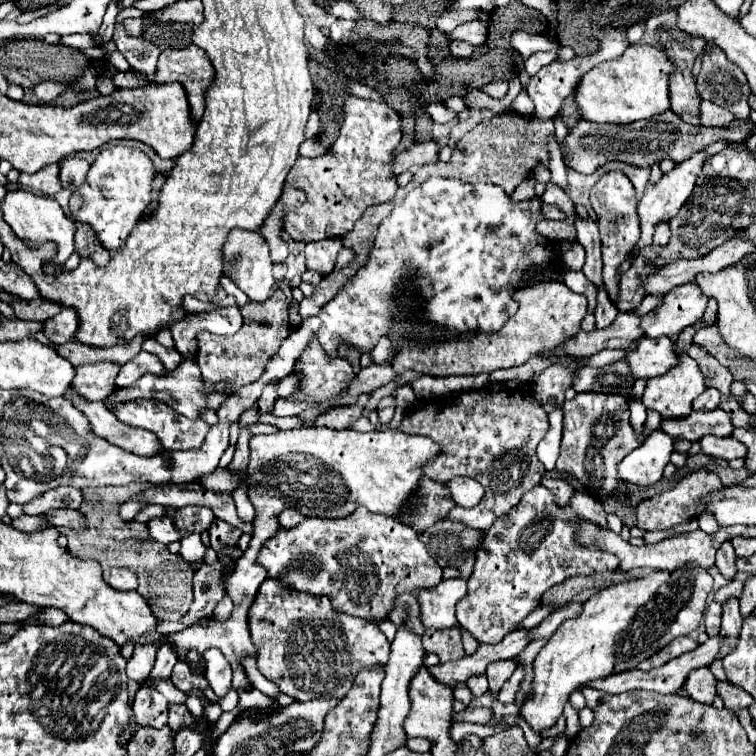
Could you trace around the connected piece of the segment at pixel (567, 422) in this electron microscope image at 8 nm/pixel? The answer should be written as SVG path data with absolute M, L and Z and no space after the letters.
M584 392L584 394L576 394L574 400L564 402L562 412L564 412L564 436L562 436L560 456L556 460L556 470L568 472L570 476L574 476L594 496L602 496L602 498L618 496L620 484L624 480L618 476L616 468L626 454L630 454L634 448L640 446L640 438L634 436L634 430L628 422L628 418L630 418L628 400L620 394L586 394Z

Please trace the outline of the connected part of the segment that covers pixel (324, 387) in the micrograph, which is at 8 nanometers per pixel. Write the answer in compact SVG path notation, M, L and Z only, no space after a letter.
M316 340L310 342L302 356L296 360L294 370L300 376L300 382L292 394L292 400L300 400L300 394L314 396L316 400L334 398L352 380L352 366L340 356L330 360Z

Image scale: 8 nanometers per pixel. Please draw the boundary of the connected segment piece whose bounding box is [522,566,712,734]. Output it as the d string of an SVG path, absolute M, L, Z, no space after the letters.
M690 566L674 572L654 570L644 578L608 586L586 600L582 614L562 622L534 660L532 694L526 696L522 706L522 716L532 730L540 734L554 726L570 694L582 684L632 670L670 640L696 632L710 590L712 576L700 566Z

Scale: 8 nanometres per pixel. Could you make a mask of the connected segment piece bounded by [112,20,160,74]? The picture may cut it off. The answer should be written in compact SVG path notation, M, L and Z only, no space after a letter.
M118 20L114 24L112 40L116 42L118 52L122 52L122 56L128 60L132 70L142 72L142 74L154 74L156 62L158 62L158 56L160 56L160 50L154 44L150 44L142 36L140 38L128 36L126 30L124 30L124 24L118 22Z

